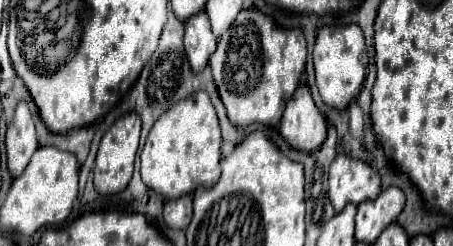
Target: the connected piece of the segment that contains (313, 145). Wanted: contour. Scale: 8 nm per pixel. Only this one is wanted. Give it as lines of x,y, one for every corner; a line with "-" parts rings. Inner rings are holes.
299,85
287,101
279,131
283,139
299,151
317,151
327,135
327,121
317,109
307,85

